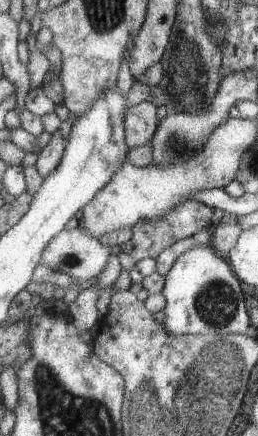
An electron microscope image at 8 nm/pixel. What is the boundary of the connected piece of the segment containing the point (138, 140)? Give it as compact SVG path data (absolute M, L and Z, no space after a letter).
M153 102L131 106L126 116L126 140L129 148L150 144L160 126L158 107Z

